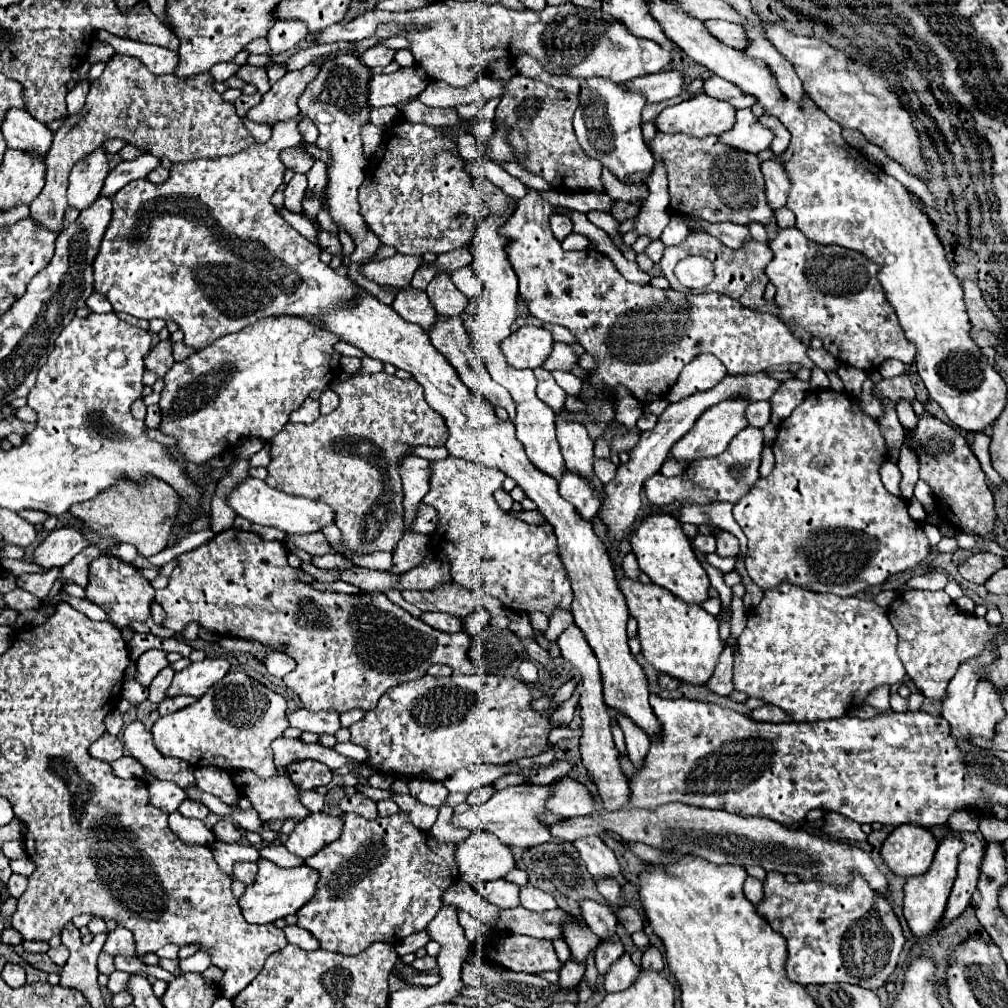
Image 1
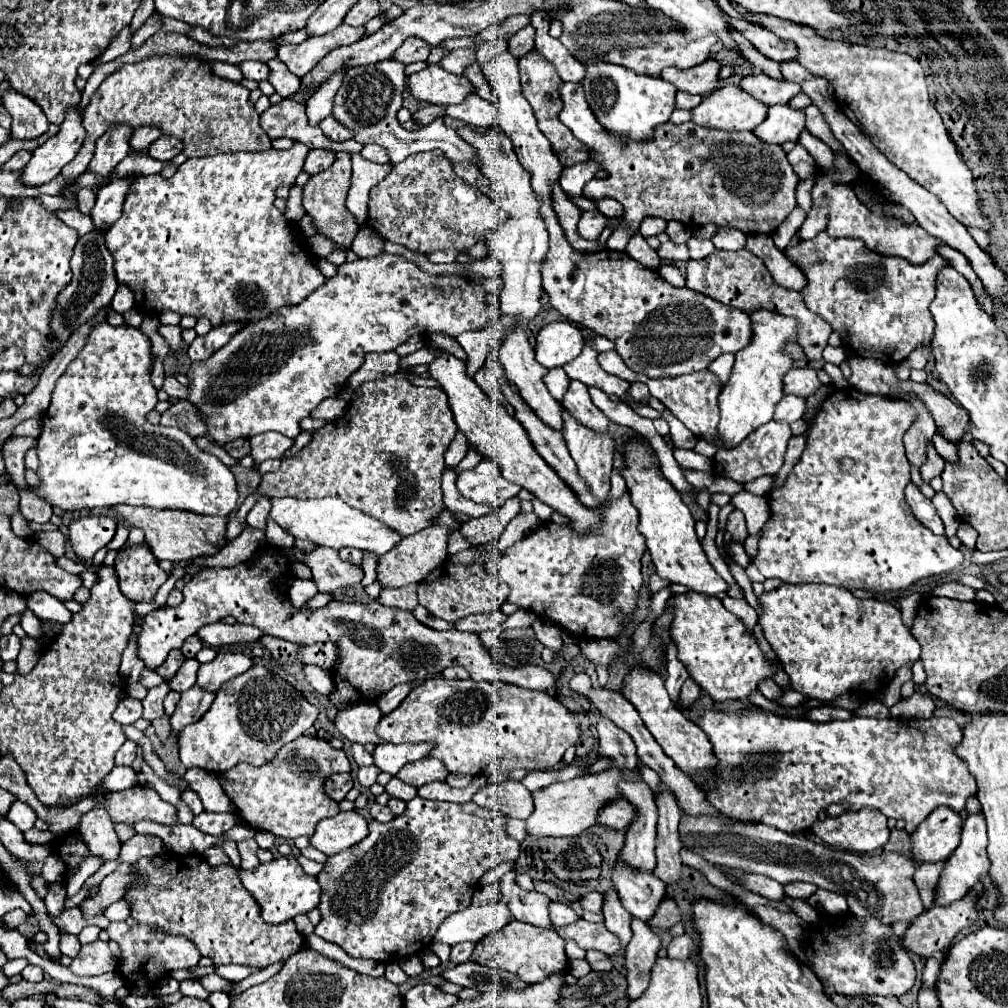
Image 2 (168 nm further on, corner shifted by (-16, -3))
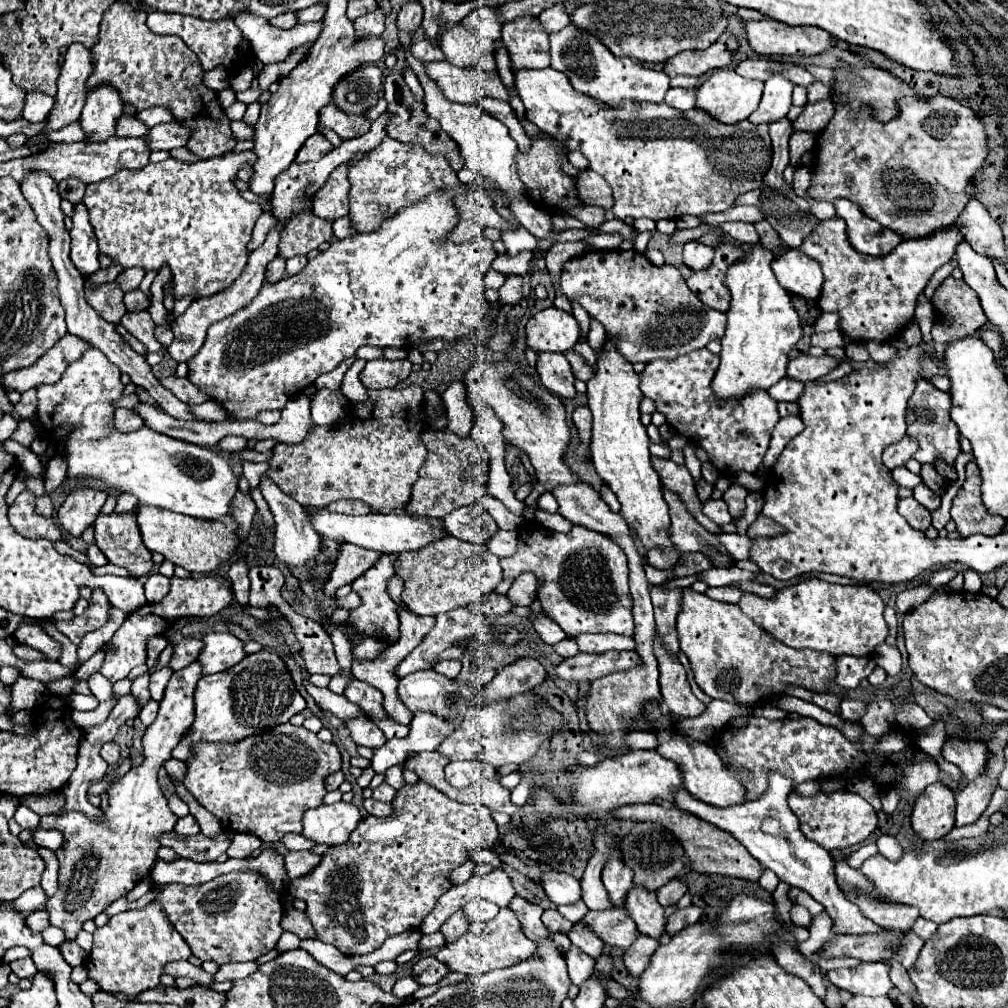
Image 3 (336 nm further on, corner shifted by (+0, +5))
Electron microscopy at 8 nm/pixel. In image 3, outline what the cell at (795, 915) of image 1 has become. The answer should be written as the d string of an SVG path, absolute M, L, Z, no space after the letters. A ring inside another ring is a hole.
M862 962L856 968L840 968L828 972L828 980L852 994L864 996L888 996L894 988L884 962Z

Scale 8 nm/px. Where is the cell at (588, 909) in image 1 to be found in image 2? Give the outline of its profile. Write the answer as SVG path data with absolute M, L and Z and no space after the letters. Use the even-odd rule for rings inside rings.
M590 892L584 898L580 898L580 904L584 910L592 910L592 912L600 912L602 904L604 904L604 896L600 892Z

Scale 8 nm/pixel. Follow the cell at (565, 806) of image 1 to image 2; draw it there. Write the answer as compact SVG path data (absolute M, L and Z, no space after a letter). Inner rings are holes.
M616 798L616 802L608 802L608 806L600 810L598 820L608 828L626 830L628 824L634 820L634 808L624 798Z

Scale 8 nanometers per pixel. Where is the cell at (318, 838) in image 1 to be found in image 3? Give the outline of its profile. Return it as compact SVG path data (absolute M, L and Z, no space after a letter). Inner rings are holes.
M336 802L336 804L322 804L314 810L304 814L304 830L302 834L316 844L344 844L348 836L362 820L360 810L352 802Z

